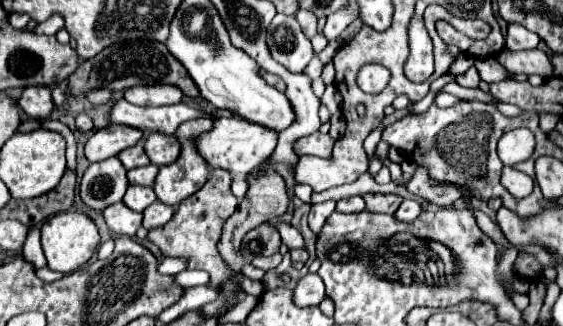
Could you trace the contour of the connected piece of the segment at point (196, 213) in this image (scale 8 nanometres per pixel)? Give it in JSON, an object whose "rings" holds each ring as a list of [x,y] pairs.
{"rings":[[[215,169],[211,173],[209,181],[205,183],[205,187],[199,189],[195,195],[183,199],[183,203],[179,203],[173,219],[169,223],[165,223],[165,227],[149,231],[147,237],[161,249],[163,255],[185,257],[189,261],[189,269],[207,271],[211,275],[213,285],[223,285],[223,283],[229,283],[231,279],[235,279],[235,283],[239,283],[239,287],[245,293],[259,297],[263,291],[261,281],[251,281],[243,273],[233,275],[233,271],[227,267],[227,263],[223,263],[223,257],[217,251],[217,241],[221,237],[223,223],[235,213],[235,209],[237,209],[237,199],[231,193],[231,175],[223,169]]]}

